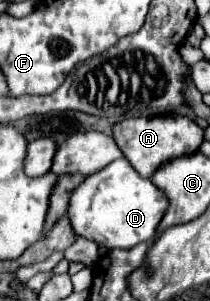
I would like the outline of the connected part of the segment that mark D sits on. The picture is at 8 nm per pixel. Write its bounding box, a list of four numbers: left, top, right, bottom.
[67,158,167,248]

